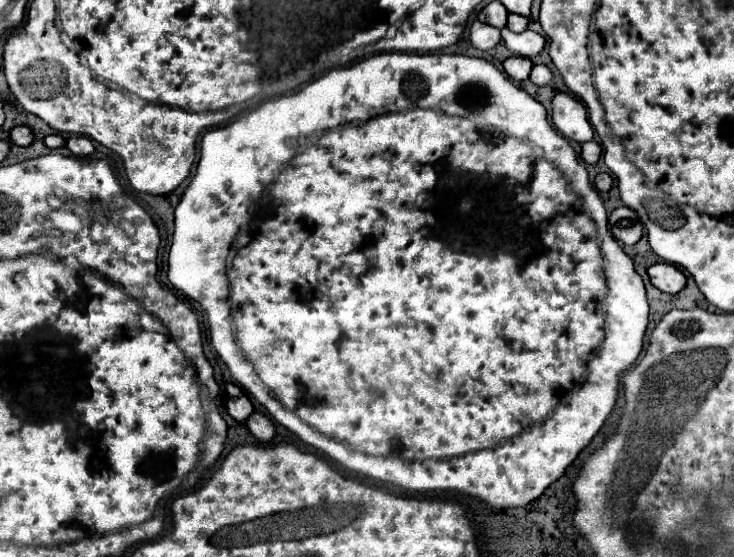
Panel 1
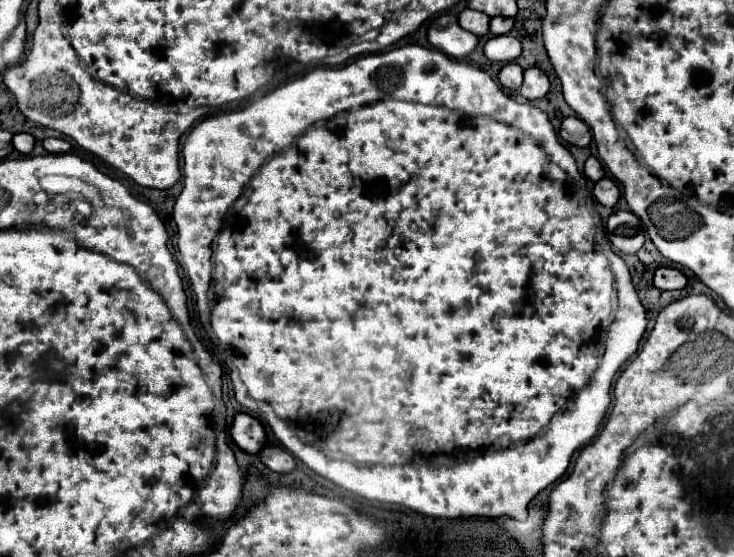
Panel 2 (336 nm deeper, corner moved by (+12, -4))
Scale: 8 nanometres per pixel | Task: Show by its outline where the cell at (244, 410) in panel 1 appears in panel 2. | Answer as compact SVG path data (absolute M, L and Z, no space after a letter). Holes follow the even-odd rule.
M236 414L232 430L230 430L234 442L248 454L260 454L266 446L266 432L258 418L248 414Z

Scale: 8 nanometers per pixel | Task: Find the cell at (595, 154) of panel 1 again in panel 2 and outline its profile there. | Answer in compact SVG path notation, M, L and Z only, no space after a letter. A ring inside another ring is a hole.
M590 156L588 160L586 160L586 166L584 166L584 174L592 180L592 182L598 182L600 178L604 178L606 176L606 172L604 172L604 166L594 158L594 156Z

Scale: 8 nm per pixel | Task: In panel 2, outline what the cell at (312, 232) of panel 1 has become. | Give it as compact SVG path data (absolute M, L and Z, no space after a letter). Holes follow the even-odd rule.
M408 44L408 46L400 46L400 48L391 48L391 46L392 45L388 46L388 48L382 52L377 52L380 54L368 53L368 56L366 56L367 54L360 54L360 56L353 58L353 62L351 61L352 58L350 58L345 64L328 66L336 68L317 68L323 65L311 67L303 74L301 71L300 75L286 79L283 84L277 86L266 94L261 93L260 90L256 95L250 96L248 103L251 103L260 97L262 98L256 100L256 102L252 102L252 104L246 106L244 110L234 110L234 112L220 114L220 116L212 116L212 118L200 122L200 124L188 134L188 138L186 138L186 142L184 142L184 148L182 148L182 156L184 156L184 190L182 190L182 194L178 196L178 200L176 200L176 204L174 204L174 214L172 214L174 220L176 220L176 226L178 226L178 250L180 250L180 254L182 254L182 262L184 262L184 266L186 266L186 270L188 270L188 278L190 278L190 282L192 282L192 290L194 290L194 294L196 294L196 304L198 304L198 312L200 312L200 322L202 322L202 326L204 326L207 335L218 350L220 350L221 347L221 352L227 352L224 354L224 359L226 365L230 369L230 378L232 378L232 384L234 384L236 400L238 400L244 408L248 408L256 418L268 422L270 428L274 430L276 438L288 448L288 452L290 452L292 456L300 458L300 460L302 460L310 470L314 470L318 476L322 476L322 478L334 482L336 486L340 486L340 488L344 488L344 490L348 490L348 492L352 492L352 494L356 494L356 496L362 496L362 498L366 498L366 500L372 500L372 502L400 504L400 506L406 506L406 508L410 508L410 510L414 510L414 512L426 514L426 516L434 516L434 518L470 518L470 516L496 518L496 516L512 516L512 518L516 518L516 520L524 520L526 514L528 514L528 512L526 512L528 502L530 502L540 490L544 490L546 486L550 486L550 484L554 484L558 478L562 478L564 472L568 470L568 464L570 464L570 458L572 458L574 450L586 446L586 444L596 436L598 426L600 426L600 422L602 422L602 418L604 418L604 414L606 414L606 410L608 410L608 406L610 406L610 386L612 386L614 374L616 374L616 372L620 370L620 366L622 366L622 364L624 364L624 362L626 362L626 360L638 350L638 344L640 344L642 334L644 334L644 330L646 330L646 310L644 310L644 306L640 304L640 298L638 298L636 288L634 288L634 284L632 284L632 276L630 276L630 272L628 272L626 262L624 262L624 260L612 250L611 243L608 240L608 233L606 232L606 227L601 216L597 213L594 206L587 206L586 198L584 198L584 196L572 186L572 180L570 180L568 176L576 176L576 180L580 180L580 172L578 172L578 168L576 168L576 162L574 162L572 154L570 154L570 152L558 142L558 136L556 136L556 132L554 132L554 128L552 128L548 116L546 116L540 108L536 108L536 106L532 106L532 104L518 104L518 102L514 102L512 98L508 98L508 96L500 90L500 86L498 86L498 84L496 84L496 82L494 82L484 70L474 68L474 66L468 64L468 62L448 58L446 54L442 54L442 52L434 50L434 48L424 48L424 46L418 46L418 44ZM390 98L394 98L394 100L390 100ZM378 100L382 100L382 102L378 102ZM400 100L408 100L408 102L400 102ZM372 102L376 102L376 104L372 104ZM414 102L422 102L422 104L414 104ZM364 104L368 104L368 106L364 106ZM426 104L432 104L432 106L426 106ZM438 104L440 104L440 106L438 106ZM358 106L362 106L362 108L360 108L360 110L352 110L352 108L358 108ZM344 110L350 110L350 112L344 112ZM338 112L342 112L342 114L338 114ZM334 114L338 114L338 116L334 116ZM332 116L334 116L334 118L332 118ZM484 116L492 116L492 118L484 118ZM328 118L330 118L330 120L328 120ZM320 120L328 120L328 122L322 124L322 126L316 126L314 130L304 132L306 128L310 128L312 124L316 124L316 122L320 122ZM496 120L500 120L500 122L496 122ZM502 122L504 122L504 124L502 124ZM508 124L512 124L512 126L508 126ZM514 126L516 126L516 128L514 128ZM518 128L524 130L526 134L520 132ZM302 132L304 132L304 134L302 134ZM300 134L302 134L302 136L300 136ZM528 134L530 134L530 136L532 136L542 148L540 148L540 146L538 146ZM296 136L300 136L300 138L292 144ZM288 144L292 144L292 146L286 148ZM282 148L286 148L286 150L282 150ZM278 150L282 150L282 152L278 152ZM542 150L544 150L544 152L546 152L556 164L554 164L554 162L552 162ZM276 152L278 152L278 154L276 154ZM272 154L276 154L276 156L270 158ZM268 158L270 158L270 160L268 160ZM266 160L268 160L268 162L266 162ZM264 162L266 162L266 164L264 164ZM262 164L264 164L264 166L262 166ZM260 166L262 166L262 168L260 168ZM558 166L560 166L560 168L558 168ZM258 168L260 168L260 170L258 170ZM562 168L564 168L564 170L562 170ZM256 170L258 170L258 172L256 172ZM566 172L568 172L568 174L566 174ZM254 174L256 174L256 176L254 176ZM252 176L254 176L254 178L252 178ZM250 178L252 178L252 180L250 180ZM248 182L250 182L250 184L248 184ZM246 184L248 184L248 188L246 188ZM244 188L246 188L246 190L244 190ZM242 190L244 190L244 192L242 192ZM240 194L242 194L242 196L240 196ZM238 196L240 196L240 200L236 200ZM234 200L236 200L236 204L232 204ZM230 204L232 204L232 208L230 208ZM226 210L228 210L228 212L226 212ZM224 214L226 214L226 216L224 216ZM222 216L224 216L224 220L222 219ZM612 272L614 272L614 274L612 274ZM617 295L618 310L616 310L616 318L614 318L614 322L612 322L610 328L607 330L606 352L604 352L601 362L598 365L598 342L600 342L602 322L608 320L608 316L610 316L610 312L612 312L612 308L610 307L614 302L617 302ZM596 366L598 366L597 369ZM594 370L596 370L596 376L592 378ZM590 378L592 378L592 380L590 380ZM588 380L590 380L590 384L588 384ZM242 382L244 382L244 384L242 384ZM586 384L588 384L588 388L584 388ZM244 385L248 390L244 388ZM582 388L584 388L584 392L580 392ZM576 392L580 392L580 396L576 396L576 400L572 400L572 406L566 408L564 412L558 412L558 410L560 410L560 408L562 408L562 406L564 406L564 404L566 404ZM256 400L268 402L268 404L274 408L276 414L272 412L272 408L268 408L268 404L256 404ZM328 408L336 408L336 410L342 411L340 428L329 436L328 434L332 432L332 422L340 422L340 416L336 416L336 412L328 412ZM556 412L558 412L558 414L556 414ZM554 414L556 414L556 416L554 416ZM278 416L280 416L280 418L278 418ZM552 416L554 416L554 418L552 418ZM550 418L552 418L552 422L550 422ZM296 422L304 422L304 426L306 427L297 425ZM548 422L550 422L550 424L548 424ZM546 424L548 424L548 432L546 432L544 436L540 436L540 438L534 438L534 436L536 436ZM319 438L325 438L325 450L320 448ZM532 438L534 438L534 440L532 440ZM522 440L526 440L526 442L530 440L530 442L528 442L528 444L518 444L518 446L514 446L514 448L508 448L510 444L516 444L516 442L522 442ZM500 448L506 448L506 450L500 450ZM487 449L493 449L494 452L488 452L488 454L482 454L482 456L475 458L478 454ZM440 452L452 452L452 460L462 461L456 461L456 463L453 466L450 466L450 468L448 468L448 466L433 466L432 464L420 465L420 458L436 456L436 454L440 454ZM468 458L474 460L464 460ZM380 464L384 464L384 466L380 466ZM452 486L454 486L454 488L452 488Z

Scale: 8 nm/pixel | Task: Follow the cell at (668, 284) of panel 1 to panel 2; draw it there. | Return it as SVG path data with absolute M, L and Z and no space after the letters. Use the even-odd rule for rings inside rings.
M658 268L654 274L654 286L660 290L680 290L686 282L684 272L678 268Z

